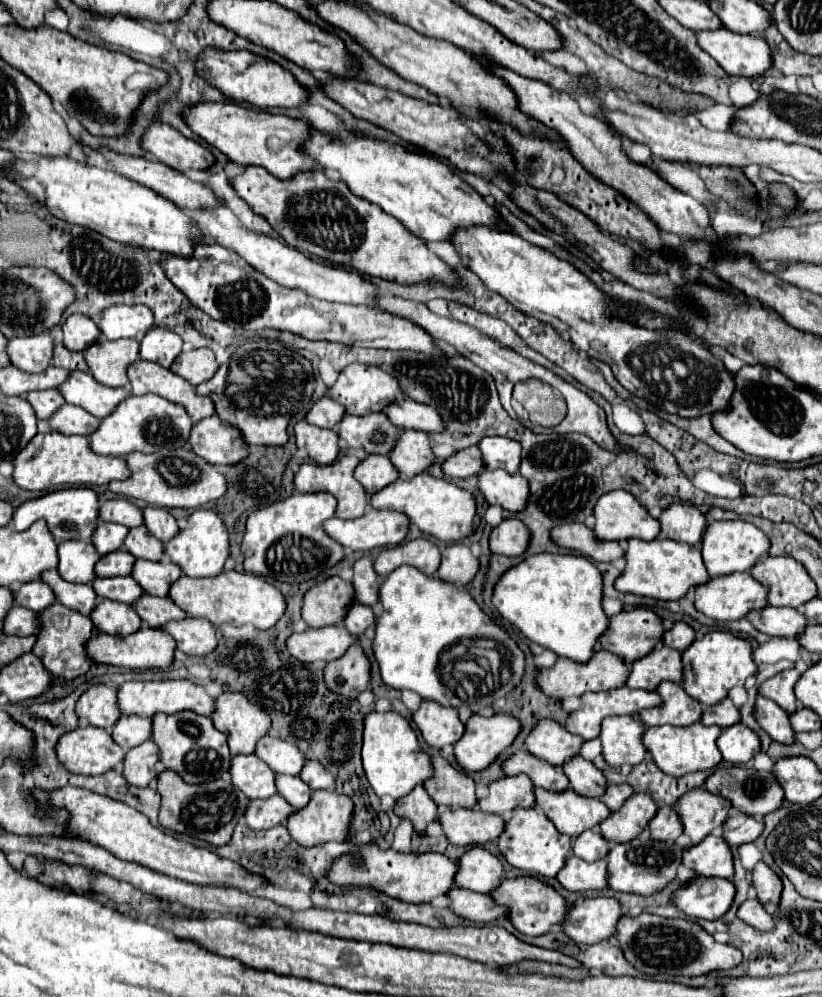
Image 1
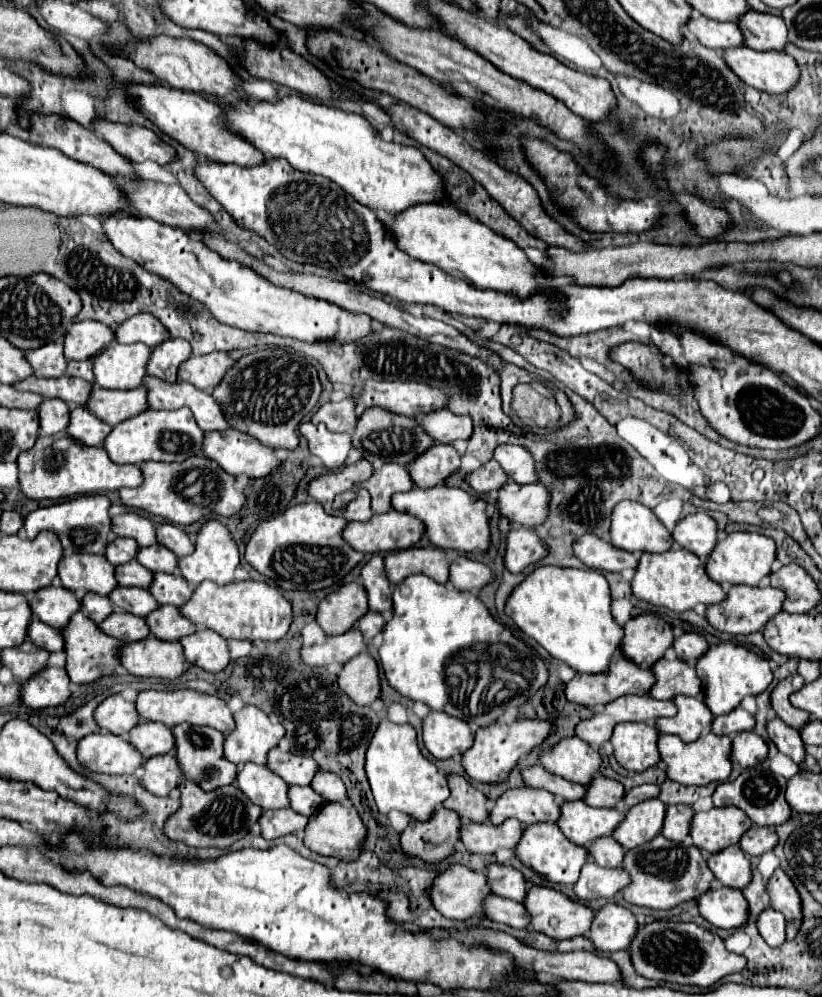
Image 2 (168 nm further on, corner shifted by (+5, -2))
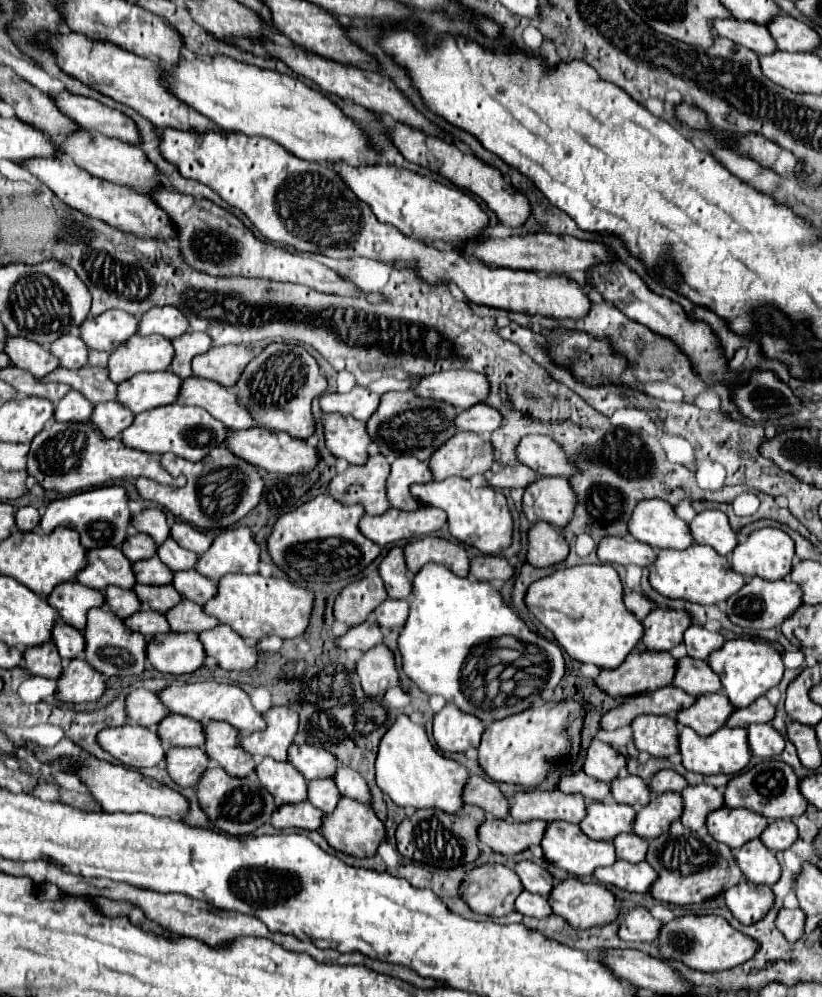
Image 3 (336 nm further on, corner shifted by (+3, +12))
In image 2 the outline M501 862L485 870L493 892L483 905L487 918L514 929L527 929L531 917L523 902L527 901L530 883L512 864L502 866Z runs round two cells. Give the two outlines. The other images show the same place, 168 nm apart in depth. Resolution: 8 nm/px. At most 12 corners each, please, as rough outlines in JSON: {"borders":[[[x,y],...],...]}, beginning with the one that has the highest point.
{"borders":[[[512,864],[485,870],[495,896],[527,901],[530,883]],[[495,896],[484,901],[487,918],[527,929],[524,903]]]}

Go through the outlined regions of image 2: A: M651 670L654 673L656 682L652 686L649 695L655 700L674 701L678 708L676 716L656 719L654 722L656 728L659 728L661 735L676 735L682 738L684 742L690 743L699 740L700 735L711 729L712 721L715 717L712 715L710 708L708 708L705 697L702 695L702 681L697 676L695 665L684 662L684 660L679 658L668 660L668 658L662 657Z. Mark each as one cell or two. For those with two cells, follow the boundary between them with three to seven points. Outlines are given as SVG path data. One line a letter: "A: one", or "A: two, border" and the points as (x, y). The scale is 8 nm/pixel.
A: two, border (701, 694), (696, 696), (680, 694), (672, 700)

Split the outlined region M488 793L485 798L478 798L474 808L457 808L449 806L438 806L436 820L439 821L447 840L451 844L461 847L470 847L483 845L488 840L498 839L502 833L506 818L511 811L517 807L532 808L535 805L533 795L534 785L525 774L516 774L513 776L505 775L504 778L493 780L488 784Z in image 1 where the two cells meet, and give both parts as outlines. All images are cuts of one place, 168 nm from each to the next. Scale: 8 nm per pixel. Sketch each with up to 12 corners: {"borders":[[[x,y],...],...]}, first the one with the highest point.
{"borders":[[[525,774],[505,775],[487,785],[478,810],[507,818],[514,808],[535,805]],[[437,807],[447,840],[461,847],[498,839],[506,818]]]}

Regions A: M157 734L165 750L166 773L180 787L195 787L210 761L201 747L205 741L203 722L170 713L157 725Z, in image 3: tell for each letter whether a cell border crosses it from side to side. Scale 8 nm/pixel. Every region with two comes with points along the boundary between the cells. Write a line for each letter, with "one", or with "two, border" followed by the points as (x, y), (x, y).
A: two, border (200, 747), (174, 745), (165, 751)

